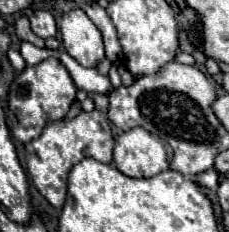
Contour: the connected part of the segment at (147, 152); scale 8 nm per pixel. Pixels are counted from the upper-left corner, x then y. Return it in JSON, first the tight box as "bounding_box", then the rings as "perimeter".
{"bounding_box":[113,127,169,179],"perimeter":[[[135,127],[115,137],[113,163],[123,175],[137,179],[153,177],[169,169],[163,141],[141,127]]]}

